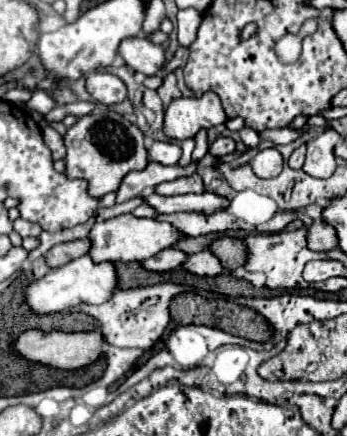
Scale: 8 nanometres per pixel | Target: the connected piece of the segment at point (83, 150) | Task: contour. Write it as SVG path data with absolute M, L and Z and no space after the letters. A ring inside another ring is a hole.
M99 110L79 118L69 130L65 140L65 176L81 178L87 182L87 192L93 198L101 198L109 192L117 192L121 180L131 170L143 170L147 166L147 148L141 130L115 110Z

